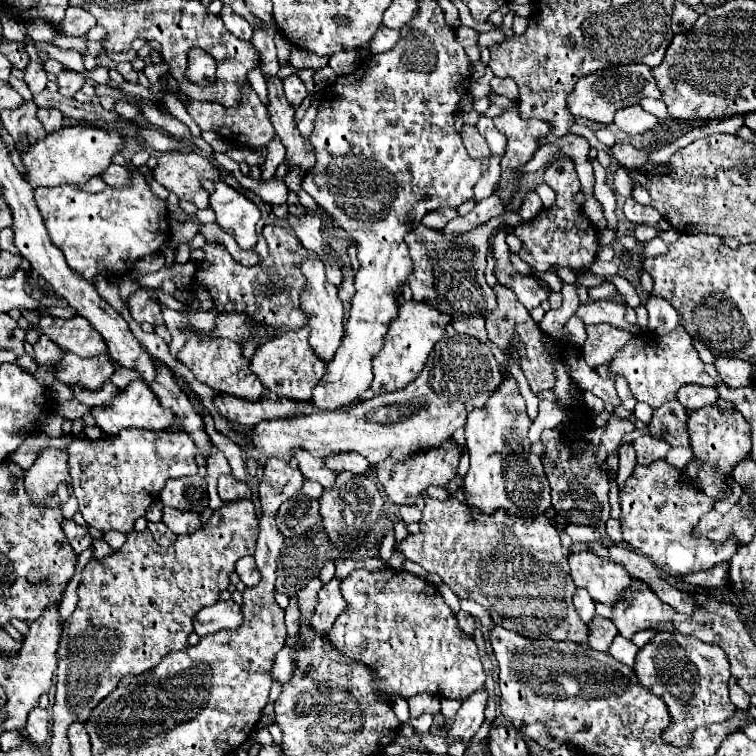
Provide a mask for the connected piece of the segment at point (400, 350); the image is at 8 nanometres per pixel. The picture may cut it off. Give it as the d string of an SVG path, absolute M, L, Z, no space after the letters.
M401 302L397 320L393 320L393 324L389 326L389 332L385 334L385 344L383 344L381 352L377 352L377 356L373 356L375 378L373 378L371 390L375 394L397 392L397 390L405 388L409 382L413 382L419 376L431 348L445 334L445 326L449 322L451 322L451 316L429 308L425 302L423 304L421 302Z

